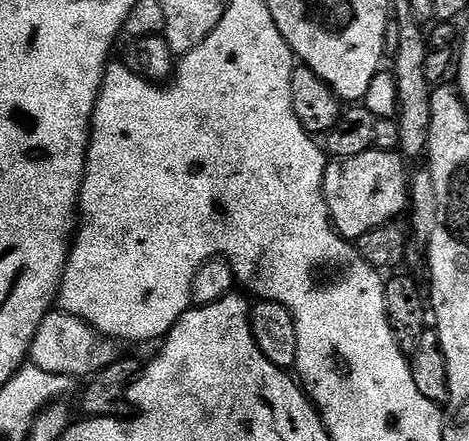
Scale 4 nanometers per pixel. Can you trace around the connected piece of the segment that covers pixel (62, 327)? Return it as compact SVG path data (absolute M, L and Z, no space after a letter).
M50 311L39 323L35 339L31 339L28 360L39 373L48 373L50 377L88 378L90 374L106 369L111 362L118 360L118 346L108 337L101 336L92 325L70 313Z

